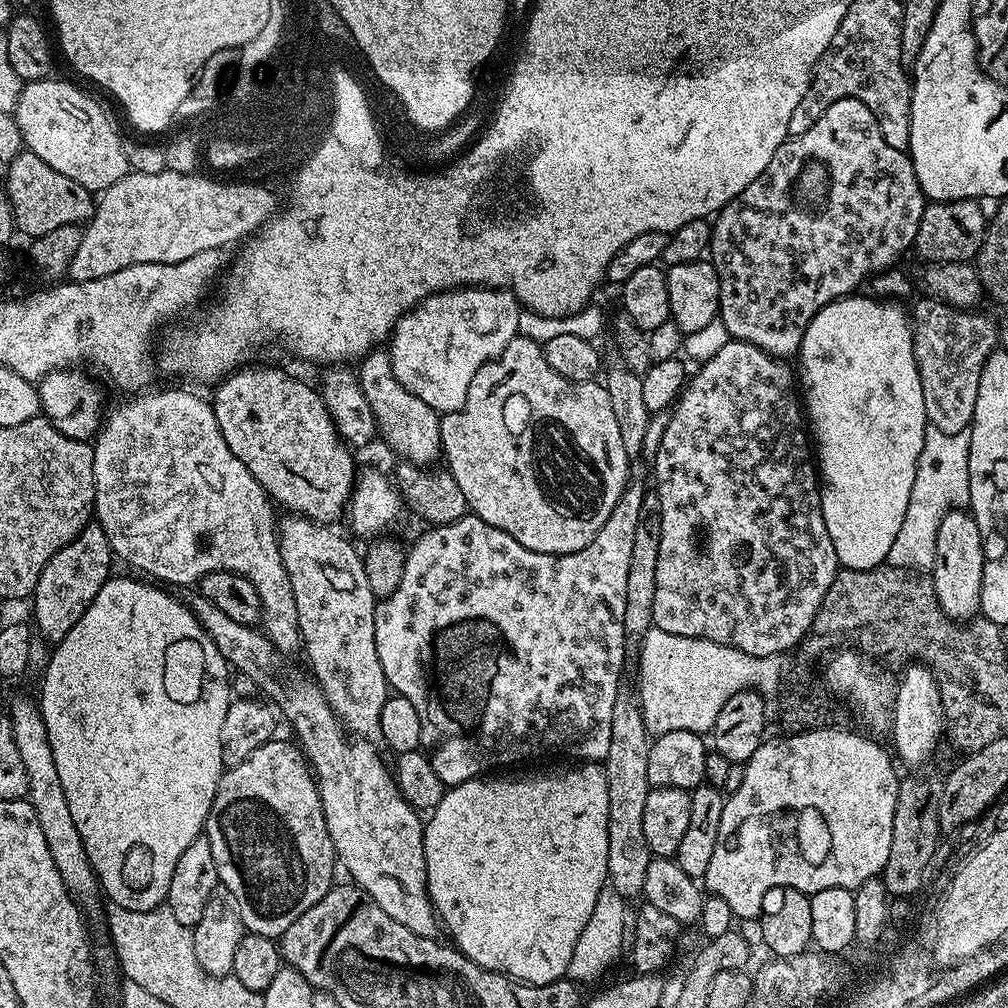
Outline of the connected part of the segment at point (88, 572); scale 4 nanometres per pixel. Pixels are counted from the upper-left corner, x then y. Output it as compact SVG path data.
M89 522L72 541L62 546L46 562L42 570L42 578L38 578L38 586L32 592L32 616L36 619L36 628L40 631L41 641L55 646L60 643L70 630L74 630L78 618L86 614L90 602L102 590L102 586L113 575L112 560L114 553L106 538L106 530L102 530L99 522Z

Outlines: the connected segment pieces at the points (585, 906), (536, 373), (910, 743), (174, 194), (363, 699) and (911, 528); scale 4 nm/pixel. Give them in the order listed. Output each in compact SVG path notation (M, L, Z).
M584 762L580 768L556 768L553 772L528 772L525 776L496 776L500 774L485 774L477 776L474 780L467 780L461 784L451 785L445 791L442 802L438 802L436 808L431 809L424 826L424 853L426 854L426 878L428 879L428 896L432 904L436 907L437 917L442 921L443 931L452 935L451 943L459 948L460 953L466 958L484 968L488 972L502 972L512 977L514 980L520 980L524 984L549 984L555 980L565 979L568 967L570 966L571 955L578 943L579 935L586 928L590 920L590 914L594 911L594 904L598 899L598 894L608 884L608 799L606 798L606 774L603 767L596 762Z
M519 334L509 342L506 350L502 350L502 354L486 362L478 370L478 374L474 374L470 390L466 394L466 406L462 406L462 410L457 412L446 412L440 416L440 447L443 463L448 463L445 464L446 471L462 489L471 515L482 518L482 522L490 522L490 526L498 526L498 530L510 534L514 542L522 542L526 550L534 550L538 554L561 556L574 554L585 548L610 518L614 506L624 492L625 484L630 479L630 457L626 446L622 446L622 430L618 430L618 421L614 418L613 408L610 407L610 394L606 394L603 383L590 380L574 382L562 378L562 374L558 374L558 370L554 370L554 366L546 362L542 344Z
M908 662L903 665L904 673L901 674L900 680L894 684L894 699L890 709L890 724L892 720L892 744L895 755L899 763L904 764L924 764L932 756L932 751L936 748L936 742L941 740L944 727L944 707L940 697L940 687L936 681L936 675L927 664L919 662Z
M132 170L114 182L114 186L107 188L99 197L96 215L87 221L83 229L84 237L70 262L67 275L73 281L106 278L106 274L126 270L126 266L173 264L194 258L194 254L202 254L202 250L224 250L227 244L251 236L249 229L271 212L273 197L260 188L220 187L211 175L200 175L167 170L158 174L144 174Z
M288 514L279 521L280 553L282 566L290 574L290 586L294 590L294 602L298 602L298 626L303 651L308 651L311 675L324 691L324 697L341 724L353 737L369 742L380 740L382 706L390 695L388 679L378 662L378 646L374 642L374 618L377 599L370 582L366 582L366 570L361 553L348 540L343 540L335 527L307 520L299 514Z
M928 427L924 435L922 454L918 454L918 470L914 474L914 490L906 506L906 518L894 546L890 546L887 563L899 568L931 569L934 546L938 542L938 526L949 510L960 510L970 498L970 431L942 434L942 430Z

